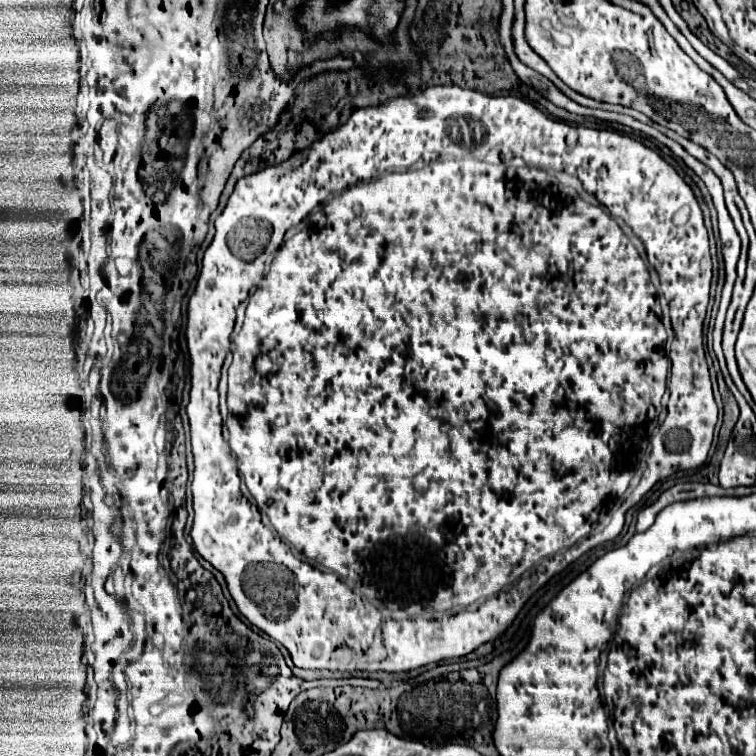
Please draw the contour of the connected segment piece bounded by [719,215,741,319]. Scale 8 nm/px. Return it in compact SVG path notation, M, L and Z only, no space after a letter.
M719 215L719 233L721 233L721 251L723 251L723 259L725 259L725 271L727 271L719 313L725 319L725 311L727 311L729 301L731 301L731 289L733 289L733 283L735 283L735 277L737 277L735 265L737 265L737 259L739 259L741 239L739 239L729 215Z

